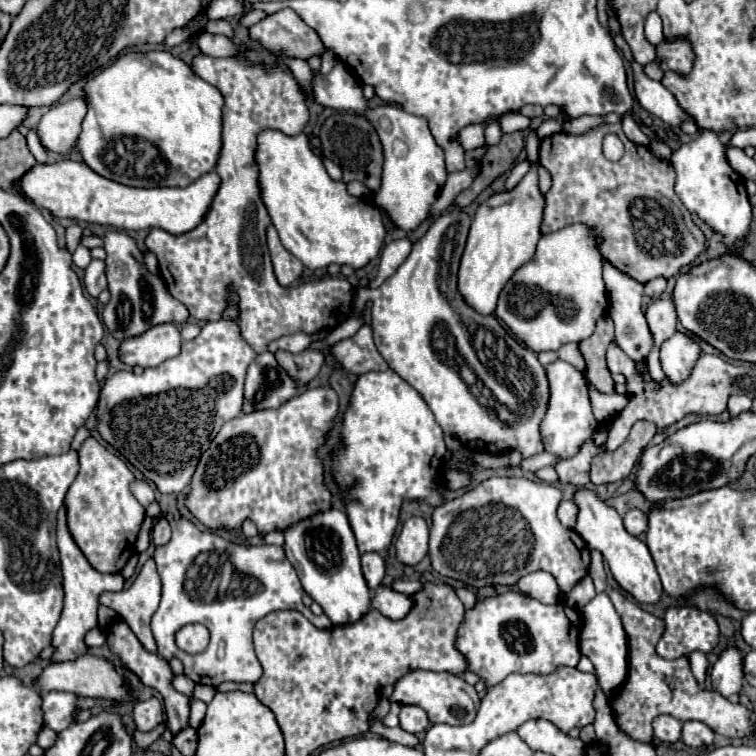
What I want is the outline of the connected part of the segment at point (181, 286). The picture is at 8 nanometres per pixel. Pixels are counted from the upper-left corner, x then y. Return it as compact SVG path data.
M199 55L193 59L193 71L205 79L207 83L215 85L223 97L225 97L225 107L223 107L223 147L215 165L217 175L221 177L219 191L203 217L203 221L187 233L181 235L171 235L163 229L151 229L151 233L145 239L147 249L151 249L157 259L159 259L159 273L163 275L163 281L169 289L169 293L179 299L195 317L197 321L217 321L223 317L223 311L227 309L227 297L229 291L233 291L239 299L239 331L241 337L253 347L255 353L265 353L269 343L283 337L283 335L293 335L293 333L309 333L315 335L319 331L335 329L339 323L349 319L353 315L353 299L355 299L355 289L353 285L343 279L343 277L325 277L325 279L315 279L299 285L299 295L287 295L289 289L283 287L275 279L271 259L269 259L269 249L265 243L265 229L271 223L267 209L263 207L261 193L257 187L257 165L253 159L255 153L255 137L263 129L279 129L285 135L297 135L303 131L303 127L309 121L309 111L305 105L305 95L299 87L299 83L293 79L291 73L275 67L253 67L247 61L237 61L233 57L229 59L213 59Z

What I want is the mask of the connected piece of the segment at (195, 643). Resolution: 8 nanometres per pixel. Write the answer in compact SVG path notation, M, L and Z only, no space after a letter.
M185 625L177 631L177 647L187 653L201 653L209 643L209 631L203 625Z

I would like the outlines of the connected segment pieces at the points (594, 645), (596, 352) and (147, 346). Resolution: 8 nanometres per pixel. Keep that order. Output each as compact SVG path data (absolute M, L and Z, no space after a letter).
M599 593L587 603L581 609L581 619L581 653L591 659L599 687L607 697L611 697L627 679L627 633L623 631L621 619L607 593Z
M608 314L597 321L597 329L589 339L579 343L587 361L587 379L603 393L613 393L613 381L605 381L605 351L613 341L613 319Z
M163 323L151 327L143 335L135 339L125 339L119 347L121 361L127 365L141 367L157 367L159 363L179 355L181 351L181 335L173 323Z

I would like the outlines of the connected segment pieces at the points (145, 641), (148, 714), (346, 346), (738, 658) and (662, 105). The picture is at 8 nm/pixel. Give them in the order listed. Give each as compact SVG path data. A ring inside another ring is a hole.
M147 559L135 583L129 589L123 589L121 593L103 593L101 605L115 609L121 615L121 619L129 625L129 629L135 633L135 637L141 641L141 645L149 653L157 653L149 621L157 611L159 597L161 579L155 571L155 561Z
M157 699L139 701L133 707L133 721L139 731L143 731L143 733L153 731L163 721L163 707L157 705Z
M363 325L353 337L335 343L331 347L331 355L347 373L353 375L389 369L373 343L373 329L369 325Z
M727 647L721 651L717 663L711 669L711 683L723 697L737 695L743 687L743 653L739 647Z
M633 63L633 71L635 71L635 95L649 113L657 115L659 119L669 119L671 127L679 127L681 119L691 119L659 81L653 81L643 73L643 67L639 63Z

